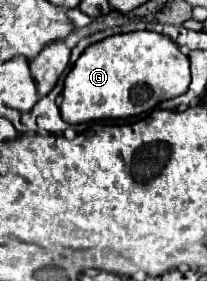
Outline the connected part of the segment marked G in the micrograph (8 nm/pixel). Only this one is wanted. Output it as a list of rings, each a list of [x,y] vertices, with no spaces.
[[[129,32],[129,34],[115,34],[97,44],[91,44],[79,60],[73,64],[71,72],[65,78],[63,88],[63,102],[61,102],[61,118],[67,124],[83,124],[91,120],[109,120],[109,118],[129,118],[143,114],[157,106],[163,100],[181,96],[191,82],[189,74],[189,58],[171,42],[157,32]]]

